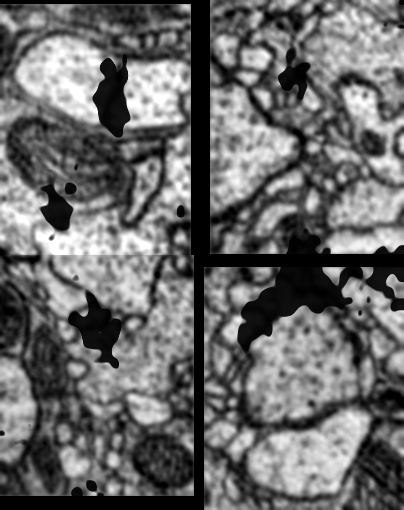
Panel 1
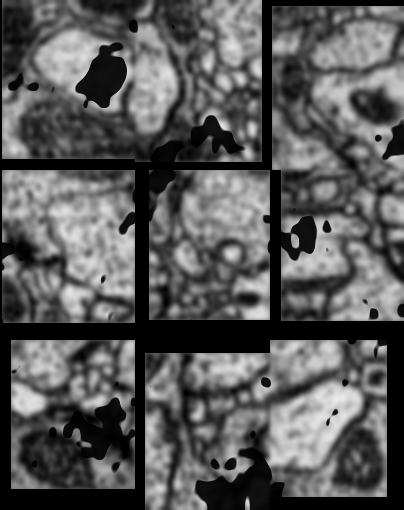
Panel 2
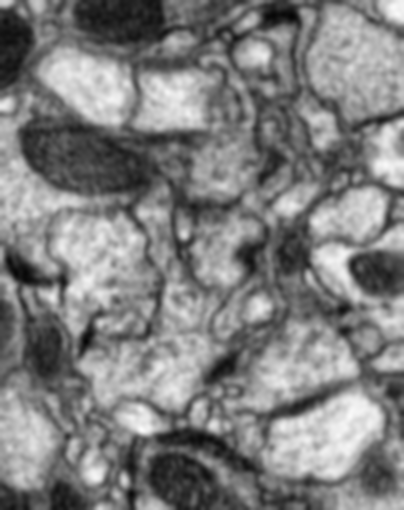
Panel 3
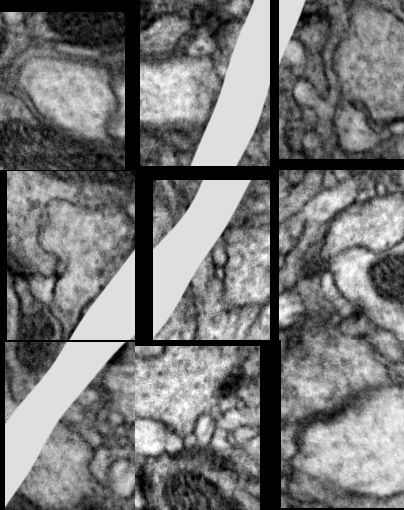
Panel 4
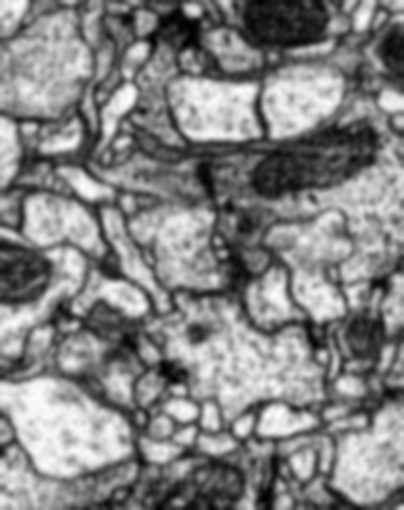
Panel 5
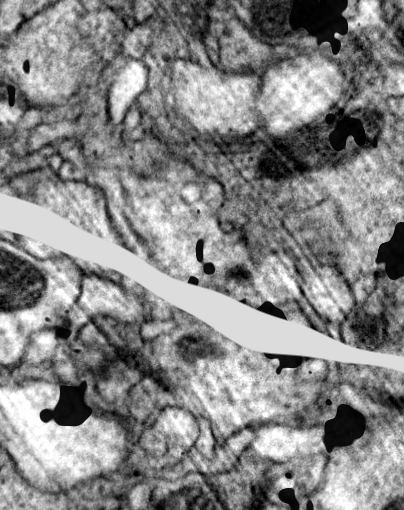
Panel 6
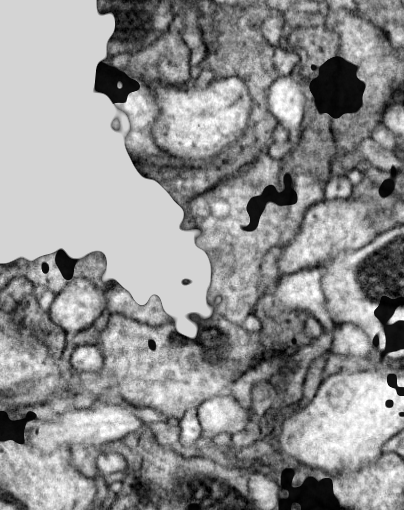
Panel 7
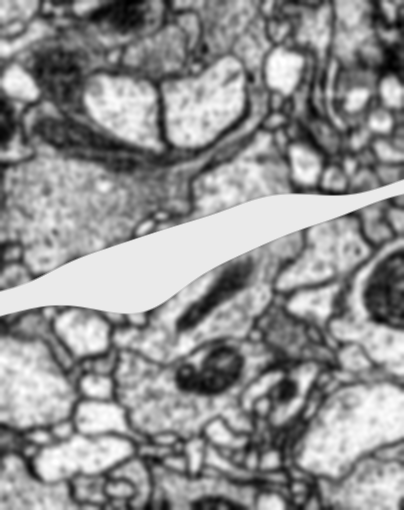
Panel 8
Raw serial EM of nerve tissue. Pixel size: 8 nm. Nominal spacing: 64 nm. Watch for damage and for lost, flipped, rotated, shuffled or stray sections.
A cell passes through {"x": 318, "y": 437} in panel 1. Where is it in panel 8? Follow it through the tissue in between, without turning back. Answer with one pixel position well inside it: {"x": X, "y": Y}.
{"x": 362, "y": 417}

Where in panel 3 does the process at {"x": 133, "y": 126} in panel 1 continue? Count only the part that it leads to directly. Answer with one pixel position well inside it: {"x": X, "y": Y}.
{"x": 172, "y": 101}

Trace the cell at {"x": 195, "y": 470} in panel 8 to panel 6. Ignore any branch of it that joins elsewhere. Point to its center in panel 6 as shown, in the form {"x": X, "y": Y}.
{"x": 206, "y": 439}

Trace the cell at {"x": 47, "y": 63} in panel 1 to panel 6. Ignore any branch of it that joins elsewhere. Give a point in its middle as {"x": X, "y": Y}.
{"x": 294, "y": 92}

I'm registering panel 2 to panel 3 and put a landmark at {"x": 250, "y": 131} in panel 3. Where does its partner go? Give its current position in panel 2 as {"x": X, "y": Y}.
{"x": 396, "y": 282}

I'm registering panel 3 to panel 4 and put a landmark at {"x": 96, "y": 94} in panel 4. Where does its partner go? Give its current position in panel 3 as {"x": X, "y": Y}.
{"x": 122, "y": 92}

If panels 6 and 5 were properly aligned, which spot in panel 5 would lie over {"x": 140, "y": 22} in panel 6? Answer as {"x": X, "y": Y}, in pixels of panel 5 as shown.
{"x": 130, "y": 43}

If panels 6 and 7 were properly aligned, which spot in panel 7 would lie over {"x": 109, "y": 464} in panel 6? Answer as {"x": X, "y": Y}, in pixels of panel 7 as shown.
{"x": 289, "y": 454}

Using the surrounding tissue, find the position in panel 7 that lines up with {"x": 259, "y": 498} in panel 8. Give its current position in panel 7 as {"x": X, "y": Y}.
{"x": 256, "y": 485}

